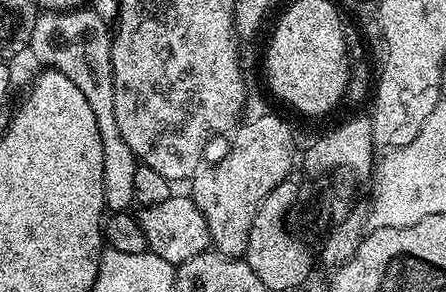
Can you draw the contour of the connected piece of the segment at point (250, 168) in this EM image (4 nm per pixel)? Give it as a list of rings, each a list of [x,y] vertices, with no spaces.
[[[273,113],[253,117],[243,125],[232,134],[229,150],[214,165],[206,164],[198,169],[191,179],[191,196],[195,207],[203,211],[203,219],[207,219],[212,248],[225,257],[244,258],[255,211],[259,211],[263,199],[267,199],[279,183],[290,180],[293,152],[297,149],[292,127]]]

